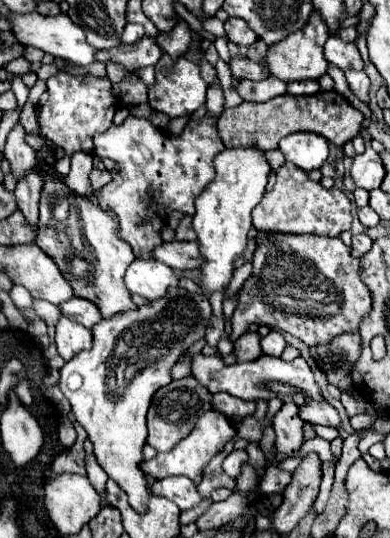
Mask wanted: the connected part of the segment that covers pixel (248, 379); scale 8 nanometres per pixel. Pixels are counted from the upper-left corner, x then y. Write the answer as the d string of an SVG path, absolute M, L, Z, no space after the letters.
M193 355L191 357L191 375L203 385L209 389L209 393L229 393L233 397L239 397L239 399L245 399L245 401L259 401L259 399L273 399L275 397L275 381L277 383L287 383L295 389L295 395L293 395L293 401L295 403L303 403L303 401L323 401L321 393L319 393L319 387L317 383L313 381L313 373L311 369L307 367L307 363L297 357L293 359L291 363L279 359L279 357L269 357L269 355L261 355L259 359L255 361L249 361L249 363L235 363L235 365L225 365L223 359L219 355L213 355L213 357L205 357L205 355Z

